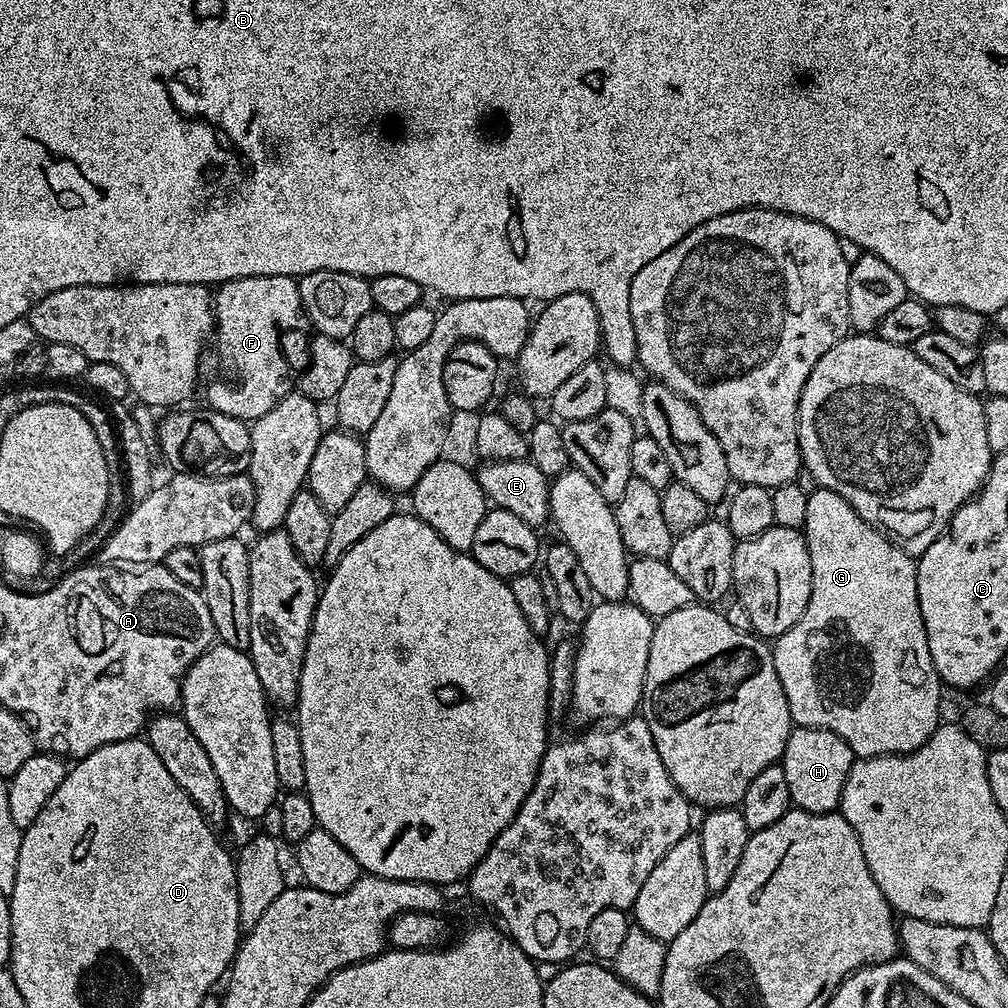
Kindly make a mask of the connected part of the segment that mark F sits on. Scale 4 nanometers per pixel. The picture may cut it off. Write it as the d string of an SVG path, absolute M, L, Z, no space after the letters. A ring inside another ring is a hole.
M240 276L237 280L228 280L226 283L219 285L214 292L214 340L220 343L220 377L212 380L208 384L208 404L207 407L214 412L221 412L227 416L233 416L245 422L255 422L266 414L280 400L286 391L284 385L284 375L288 372L288 364L284 361L284 352L280 349L280 328L296 328L301 323L305 323L306 317L302 298L300 297L299 283L290 276Z

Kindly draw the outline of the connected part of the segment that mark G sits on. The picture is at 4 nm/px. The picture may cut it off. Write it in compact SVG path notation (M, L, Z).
M820 488L808 496L806 502L806 522L802 529L804 541L810 550L810 570L812 571L812 589L810 602L802 610L802 618L790 626L781 636L775 637L771 645L774 658L774 670L778 670L778 682L786 690L786 702L792 715L793 725L801 728L825 728L850 746L853 757L898 756L901 752L913 752L924 745L942 723L940 717L940 688L942 681L930 658L930 646L926 642L926 626L922 622L922 610L918 606L918 586L916 585L916 560L893 544L883 532L872 528L858 513L828 488Z

